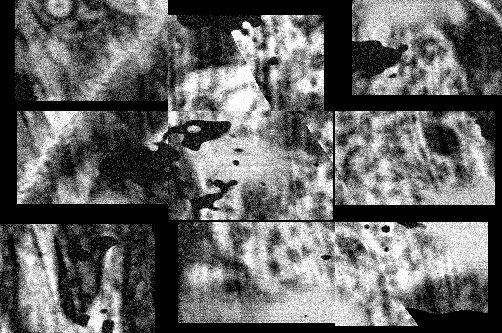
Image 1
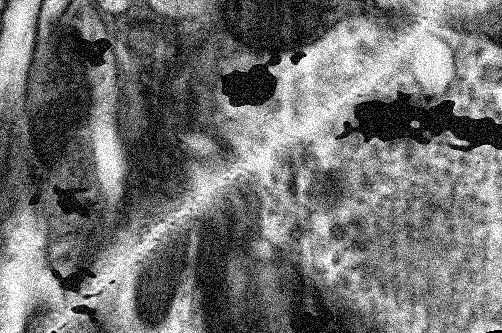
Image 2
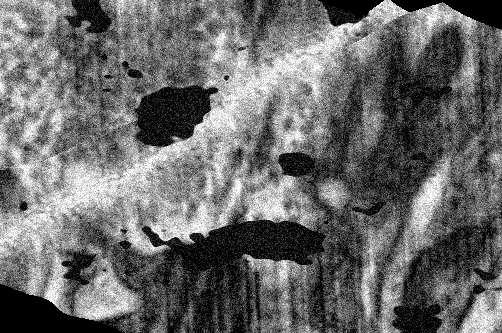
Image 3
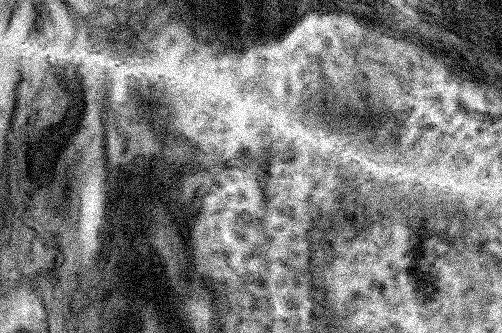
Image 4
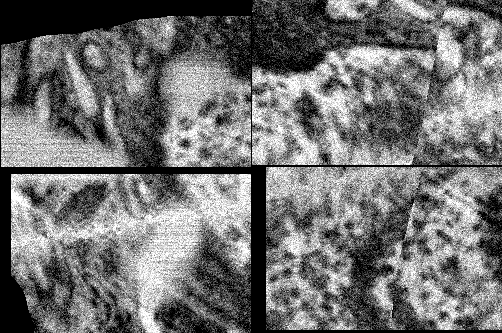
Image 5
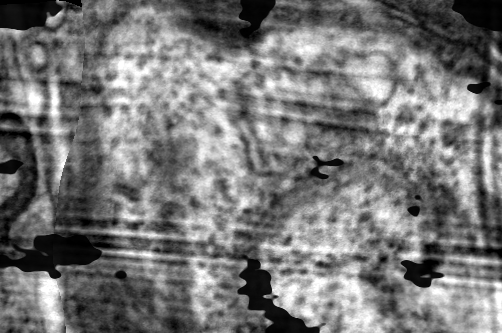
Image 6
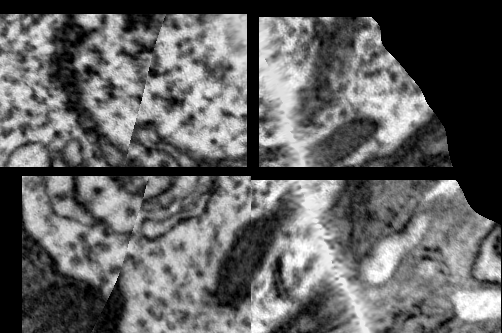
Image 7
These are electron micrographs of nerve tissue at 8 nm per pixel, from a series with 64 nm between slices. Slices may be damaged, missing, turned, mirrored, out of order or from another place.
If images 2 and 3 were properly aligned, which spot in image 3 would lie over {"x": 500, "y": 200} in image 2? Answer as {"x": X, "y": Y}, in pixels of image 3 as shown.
{"x": 40, "y": 42}

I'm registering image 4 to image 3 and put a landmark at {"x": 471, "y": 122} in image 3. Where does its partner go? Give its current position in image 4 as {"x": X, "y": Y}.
{"x": 79, "y": 279}

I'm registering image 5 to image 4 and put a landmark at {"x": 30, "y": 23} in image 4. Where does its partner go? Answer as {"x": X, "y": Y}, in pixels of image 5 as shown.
{"x": 53, "y": 95}

